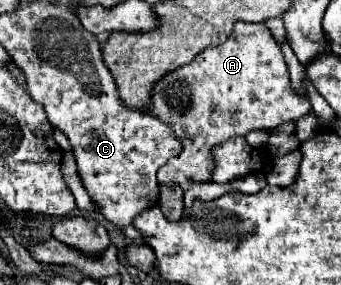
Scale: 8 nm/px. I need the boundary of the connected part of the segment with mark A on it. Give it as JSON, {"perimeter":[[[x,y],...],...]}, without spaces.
{"perimeter":[[[239,20],[223,44],[205,48],[189,64],[159,78],[141,112],[167,124],[183,144],[181,152],[157,170],[157,182],[187,192],[195,184],[213,182],[215,146],[233,136],[245,138],[253,130],[271,130],[285,120],[297,120],[309,114],[311,106],[293,90],[281,48],[269,28]]]}

